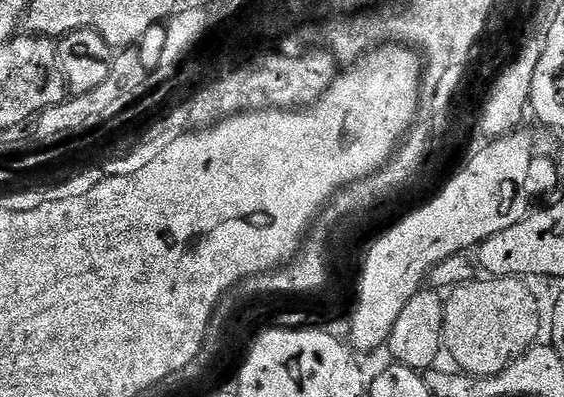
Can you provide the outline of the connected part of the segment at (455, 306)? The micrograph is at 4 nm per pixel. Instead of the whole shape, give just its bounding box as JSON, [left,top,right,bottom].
[442,278,541,378]

